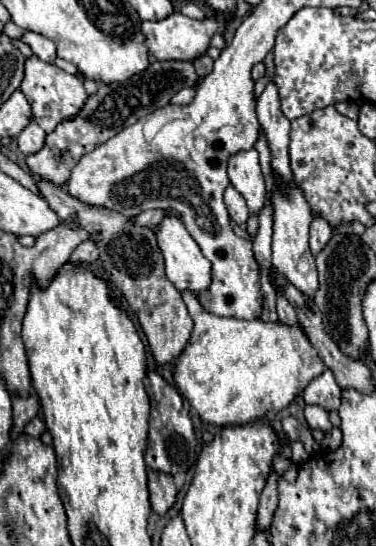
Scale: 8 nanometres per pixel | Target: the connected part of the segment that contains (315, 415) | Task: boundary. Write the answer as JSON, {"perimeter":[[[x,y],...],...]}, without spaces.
{"perimeter":[[[307,405],[305,407],[305,419],[309,423],[311,429],[319,429],[323,433],[329,433],[331,431],[331,423],[329,423],[329,415],[323,407],[319,405]]]}

